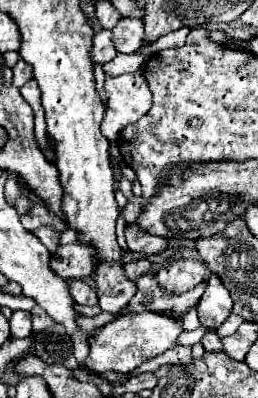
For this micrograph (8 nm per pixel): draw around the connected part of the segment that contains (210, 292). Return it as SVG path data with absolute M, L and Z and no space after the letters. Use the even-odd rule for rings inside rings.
M212 273L208 279L208 287L198 303L198 317L202 325L216 329L232 311L232 297L226 293L222 281Z

